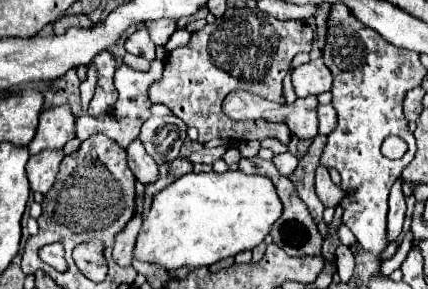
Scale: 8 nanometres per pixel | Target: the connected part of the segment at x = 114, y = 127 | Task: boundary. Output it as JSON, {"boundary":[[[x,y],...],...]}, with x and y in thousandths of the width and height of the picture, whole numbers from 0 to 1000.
{"boundary":[[[357,208],[353,215],[350,246],[329,249],[311,246],[301,239],[297,225],[283,225],[266,256],[266,294],[273,301],[276,346],[273,346],[273,398],[269,412],[217,412],[217,405],[180,405],[175,419],[175,460],[180,460],[180,481],[203,481],[208,467],[217,467],[222,453],[236,453],[236,460],[250,460],[255,474],[264,474],[264,488],[273,488],[283,509],[297,509],[320,467],[325,467],[325,446],[334,433],[334,419],[348,405],[348,370],[353,370],[353,349],[343,336],[343,301],[371,273],[381,249],[383,221],[374,208]]]}

